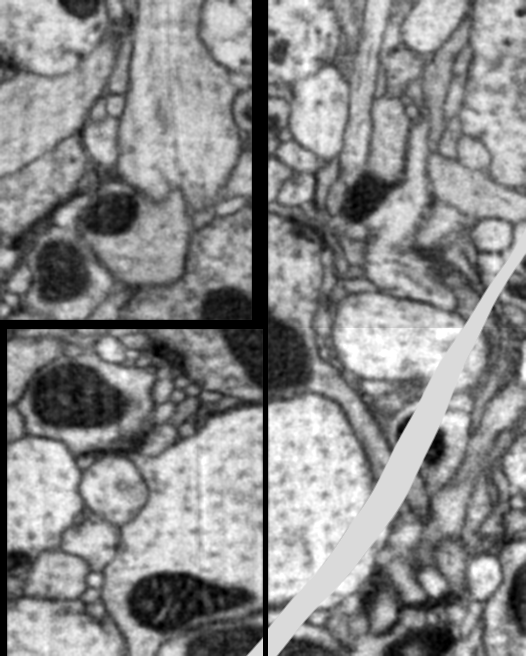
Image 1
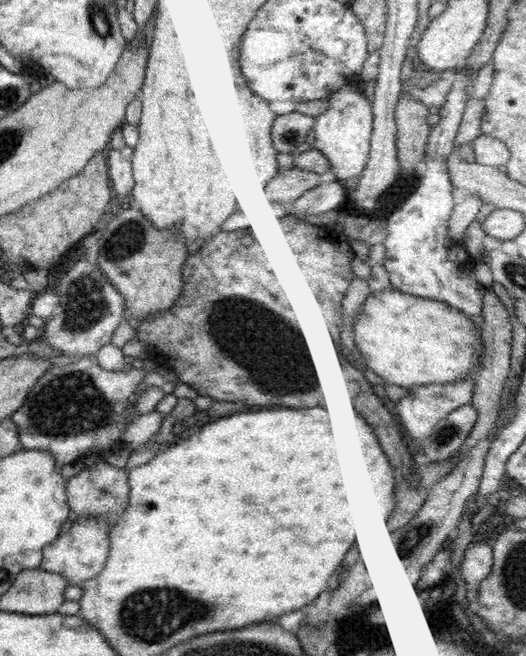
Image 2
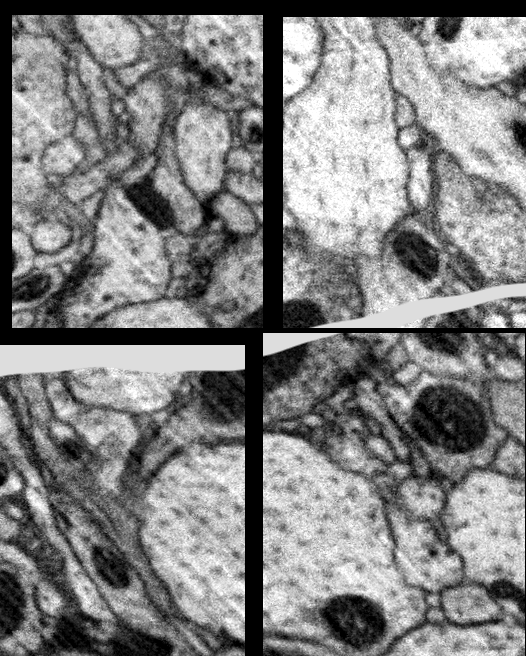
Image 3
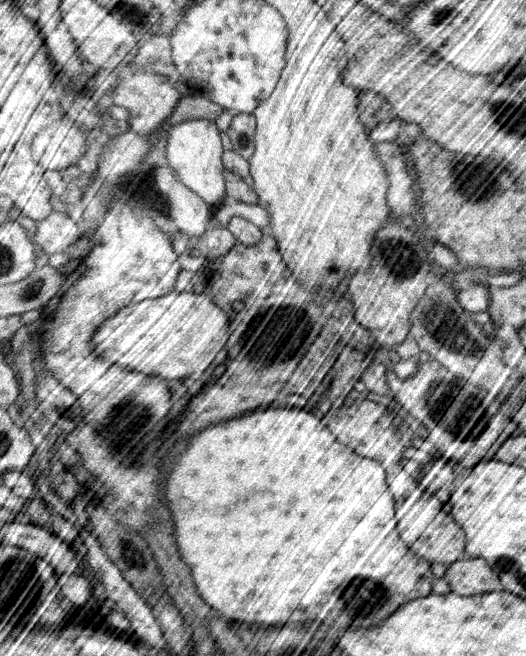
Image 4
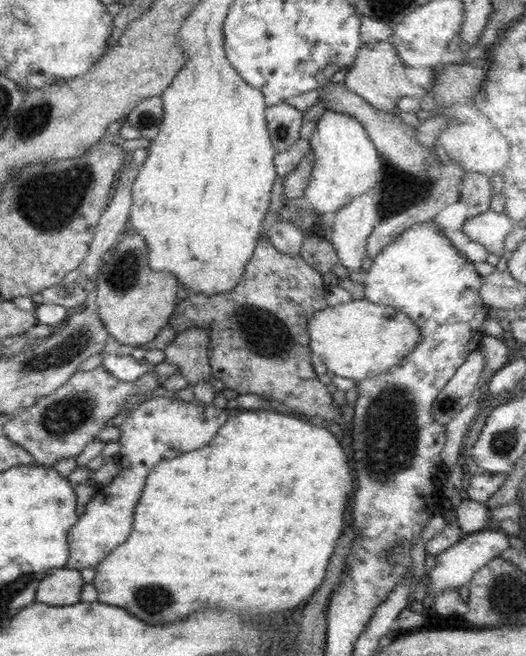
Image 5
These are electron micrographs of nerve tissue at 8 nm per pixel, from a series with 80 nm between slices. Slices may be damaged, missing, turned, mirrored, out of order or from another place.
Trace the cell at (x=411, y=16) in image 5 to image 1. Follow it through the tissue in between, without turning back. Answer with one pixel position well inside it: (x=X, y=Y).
(x=442, y=6)

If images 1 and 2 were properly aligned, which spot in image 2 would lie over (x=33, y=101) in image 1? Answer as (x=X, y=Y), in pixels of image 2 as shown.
(x=62, y=116)

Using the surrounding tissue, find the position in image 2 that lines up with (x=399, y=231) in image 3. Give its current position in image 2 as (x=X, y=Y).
(x=138, y=228)

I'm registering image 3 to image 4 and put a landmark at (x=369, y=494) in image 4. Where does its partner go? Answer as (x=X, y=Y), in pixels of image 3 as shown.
(x=361, y=514)

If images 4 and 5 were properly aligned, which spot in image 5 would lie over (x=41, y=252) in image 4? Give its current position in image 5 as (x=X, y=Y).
(x=506, y=250)

